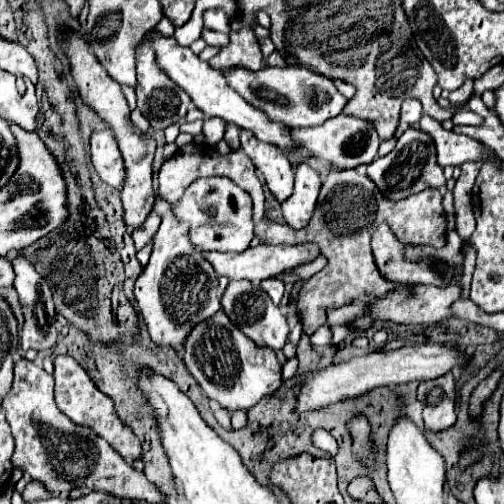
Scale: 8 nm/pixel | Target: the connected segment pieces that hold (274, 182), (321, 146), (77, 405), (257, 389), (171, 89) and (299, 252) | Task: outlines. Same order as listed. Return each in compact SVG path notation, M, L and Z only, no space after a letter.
M240 130L240 144L244 154L254 162L254 166L264 174L270 192L278 202L286 200L292 194L294 170L288 162L288 156L278 150L278 146L270 146L268 142L260 142L254 134Z
M340 114L336 118L330 118L328 122L314 126L314 128L296 128L290 130L290 136L296 144L306 148L312 156L328 160L334 168L356 168L360 164L370 164L376 158L378 152L378 134L370 122L364 122L360 118L350 118L346 114Z
M66 354L64 356L56 356L54 358L54 378L56 378L54 400L56 400L58 408L74 424L80 424L80 426L86 426L86 428L94 430L100 438L110 442L110 446L114 446L114 450L124 460L140 460L142 458L142 444L136 438L136 434L130 430L130 426L126 426L126 422L122 422L118 418L118 412L114 408L114 400L94 386L94 382L86 374L86 370L74 358L70 358Z
M218 310L212 318L200 322L184 344L184 362L190 374L196 378L204 394L218 402L226 410L250 410L260 402L264 394L280 388L280 362L268 348L258 348L246 338L224 314Z
M140 48L138 50L136 68L138 68L138 88L136 88L138 110L150 122L150 126L154 130L164 130L170 124L182 122L184 116L186 116L186 112L188 112L188 106L190 106L190 96L180 86L176 86L174 82L170 82L170 78L156 66L154 52L150 48Z
M258 244L256 248L248 248L244 252L200 252L202 258L206 258L218 276L226 276L230 280L250 280L250 282L260 282L272 276L278 276L286 268L296 268L300 264L312 262L318 256L318 246L316 244L298 244L298 246L268 246L268 244Z

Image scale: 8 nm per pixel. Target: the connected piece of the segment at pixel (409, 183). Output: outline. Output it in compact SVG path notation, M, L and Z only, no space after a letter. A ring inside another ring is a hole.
M408 128L398 138L396 148L388 156L376 158L368 166L366 174L376 182L376 186L382 190L382 194L390 200L400 200L400 198L406 198L420 190L426 190L426 188L440 188L446 182L446 178L442 174L442 166L438 166L438 162L436 162L434 140L418 128Z

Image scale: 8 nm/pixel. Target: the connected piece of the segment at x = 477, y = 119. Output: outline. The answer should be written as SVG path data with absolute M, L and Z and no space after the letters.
M465 108L458 111L452 118L451 121L454 125L480 125L484 121L482 117L474 114L470 109Z

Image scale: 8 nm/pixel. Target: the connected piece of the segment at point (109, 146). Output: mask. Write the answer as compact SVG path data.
M108 128L92 130L90 134L90 160L98 176L114 186L120 188L124 180L124 168L122 168L122 156L118 150L118 144L114 142L114 134Z

